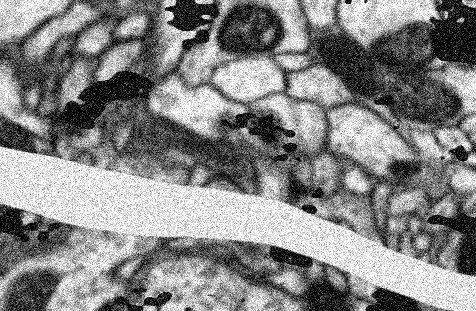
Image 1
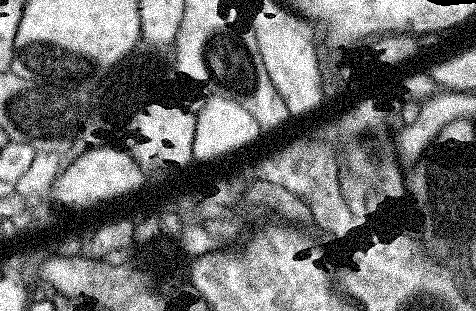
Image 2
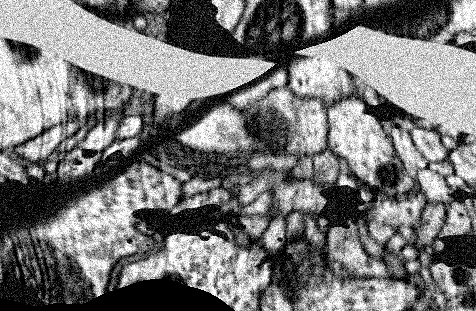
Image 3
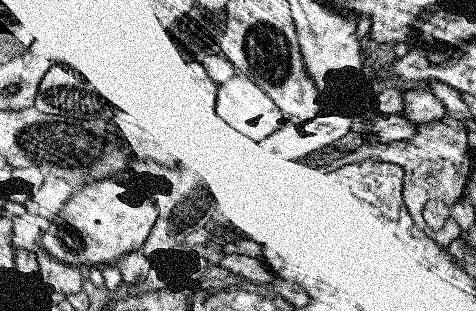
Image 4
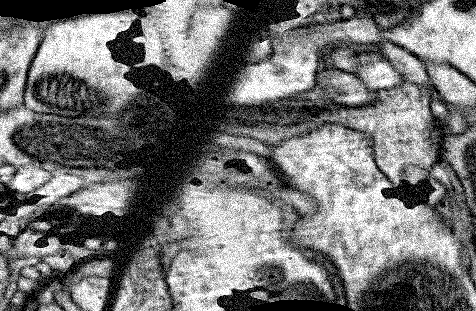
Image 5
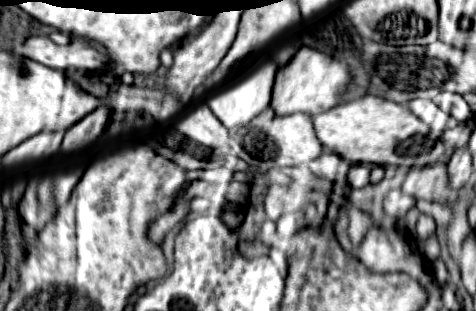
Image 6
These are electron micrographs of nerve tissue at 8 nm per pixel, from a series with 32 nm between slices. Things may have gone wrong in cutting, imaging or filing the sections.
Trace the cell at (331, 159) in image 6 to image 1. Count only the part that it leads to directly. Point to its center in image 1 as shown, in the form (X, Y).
(324, 178)

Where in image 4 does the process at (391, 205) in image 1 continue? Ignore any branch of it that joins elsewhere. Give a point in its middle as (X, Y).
(54, 276)

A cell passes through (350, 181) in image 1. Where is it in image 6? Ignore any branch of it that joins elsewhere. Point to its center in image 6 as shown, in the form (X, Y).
(356, 178)

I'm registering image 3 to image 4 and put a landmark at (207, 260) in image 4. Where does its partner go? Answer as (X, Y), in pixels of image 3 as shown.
(236, 189)

